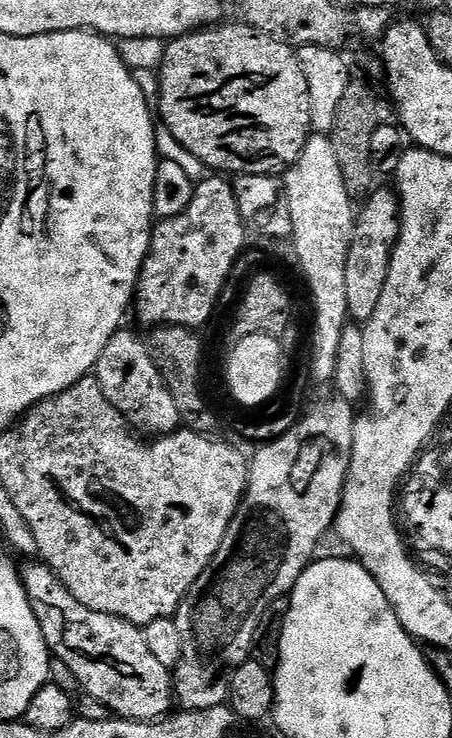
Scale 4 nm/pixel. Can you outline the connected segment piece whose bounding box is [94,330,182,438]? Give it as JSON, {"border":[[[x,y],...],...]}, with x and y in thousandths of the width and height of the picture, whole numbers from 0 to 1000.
{"border":[[[268,447],[250,453],[235,474],[226,474],[217,485],[208,508],[243,550],[268,558],[303,587],[327,593],[352,593],[400,579],[403,556],[385,545],[385,534],[376,534],[372,519],[358,512],[350,496],[341,496],[341,485],[327,478],[325,465],[316,459],[308,461],[296,451]]]}

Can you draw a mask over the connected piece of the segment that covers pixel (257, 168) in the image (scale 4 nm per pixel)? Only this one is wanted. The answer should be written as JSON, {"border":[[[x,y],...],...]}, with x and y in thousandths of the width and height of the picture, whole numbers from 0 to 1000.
{"border":[[[520,31],[462,35],[365,58],[363,77],[350,93],[350,157],[361,172],[372,173],[407,199],[409,207],[429,209],[451,221],[454,229],[471,234],[626,236],[655,221],[690,179],[686,117],[677,117],[664,77],[642,61],[615,57],[549,33]]]}

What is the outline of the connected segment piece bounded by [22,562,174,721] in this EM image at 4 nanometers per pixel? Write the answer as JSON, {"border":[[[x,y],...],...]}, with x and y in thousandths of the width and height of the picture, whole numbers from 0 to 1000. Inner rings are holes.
{"border":[[[77,763],[49,770],[49,785],[66,821],[84,837],[84,848],[106,871],[108,885],[122,893],[146,897],[146,902],[155,902],[155,908],[168,915],[179,934],[239,958],[250,972],[338,977],[374,969],[385,959],[385,916],[376,907],[350,897],[350,892],[341,892],[332,875],[323,875],[316,855],[285,840],[199,827],[199,821],[181,821],[181,816],[173,816],[173,810],[164,810],[164,805],[146,799],[146,794],[104,764]]]}

